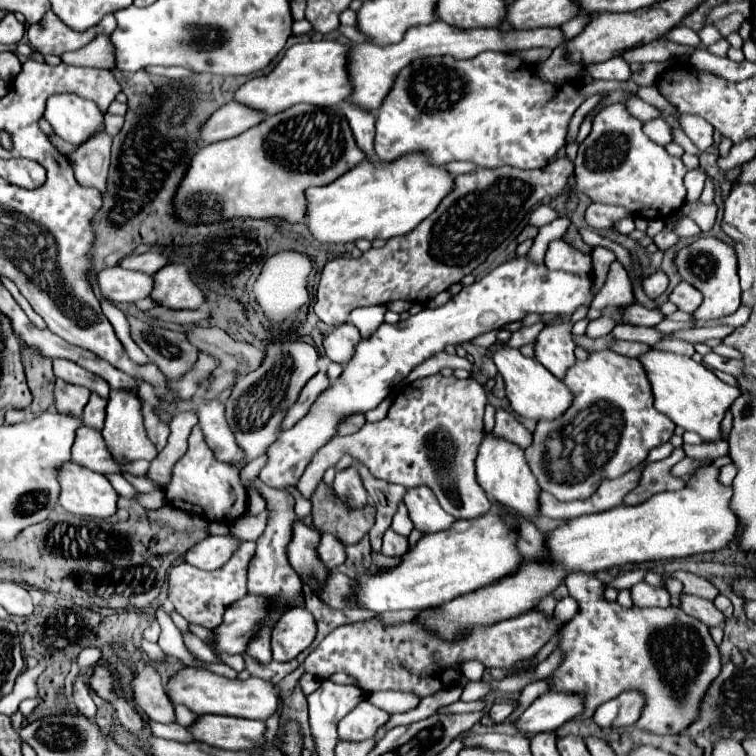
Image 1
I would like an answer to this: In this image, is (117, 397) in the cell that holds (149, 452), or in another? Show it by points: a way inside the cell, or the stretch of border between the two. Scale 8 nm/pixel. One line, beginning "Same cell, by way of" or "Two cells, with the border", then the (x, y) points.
Same cell, by way of (123, 415)

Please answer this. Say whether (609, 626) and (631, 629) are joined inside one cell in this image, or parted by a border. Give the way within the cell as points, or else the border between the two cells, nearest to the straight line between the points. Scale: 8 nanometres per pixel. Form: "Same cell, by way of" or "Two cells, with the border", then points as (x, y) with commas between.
Same cell, by way of (618, 628)

